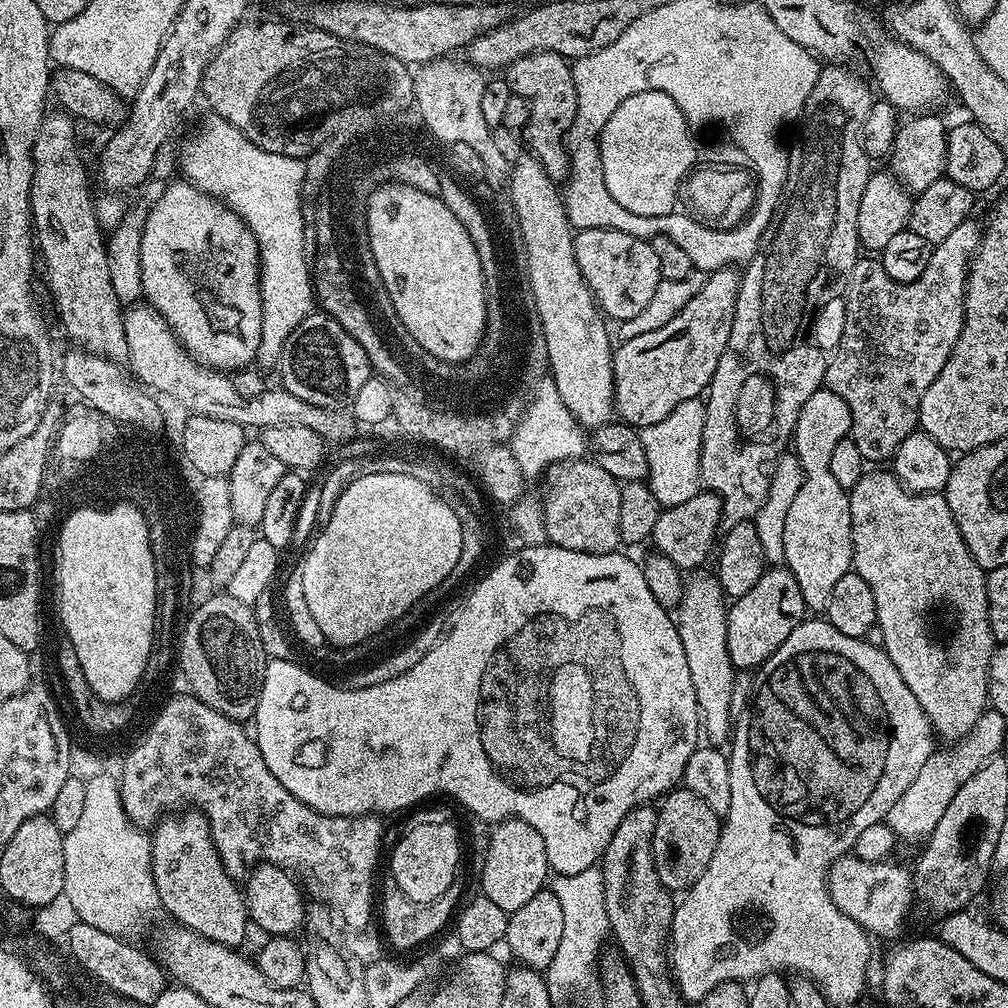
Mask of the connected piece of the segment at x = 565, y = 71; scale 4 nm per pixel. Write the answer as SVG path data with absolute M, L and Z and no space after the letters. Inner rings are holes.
M553 52L526 54L508 65L506 79L512 95L523 98L528 106L528 121L522 129L522 137L528 143L527 151L553 181L563 181L569 170L566 137L572 125L572 115L576 112L572 64Z

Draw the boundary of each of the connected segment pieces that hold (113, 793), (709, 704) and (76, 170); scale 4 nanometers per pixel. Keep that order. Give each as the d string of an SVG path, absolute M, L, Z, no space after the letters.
M105 774L84 782L86 802L78 826L64 834L64 895L70 907L76 911L75 919L82 924L106 930L121 938L136 938L143 928L148 928L161 911L158 890L154 886L152 873L152 842L147 831L130 822L122 806L120 785L117 777Z
M700 570L687 577L684 593L674 612L676 629L686 650L686 666L690 666L694 694L700 707L702 736L712 746L727 745L734 732L730 694L734 691L734 678L738 669L733 666L726 646L728 610L724 591L720 589L715 575L708 573L707 576L704 570Z
M63 110L49 111L40 130L36 134L34 150L34 178L30 186L30 206L34 240L42 257L42 268L48 271L48 288L54 298L58 314L67 334L83 350L106 357L122 364L129 359L129 348L125 334L124 306L114 291L110 280L110 267L107 261L108 246L100 221L97 220L97 205L92 198L92 188L88 185L88 168L76 141L77 121Z

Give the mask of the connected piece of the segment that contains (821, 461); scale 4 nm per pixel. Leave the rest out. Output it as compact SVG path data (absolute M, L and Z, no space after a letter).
M821 386L802 406L791 443L796 457L802 462L804 481L790 511L786 514L786 526L782 533L783 563L798 578L798 590L802 590L805 609L820 614L830 602L830 593L852 566L852 527L850 526L850 502L848 492L830 474L830 454L834 446L852 430L850 406L827 386Z

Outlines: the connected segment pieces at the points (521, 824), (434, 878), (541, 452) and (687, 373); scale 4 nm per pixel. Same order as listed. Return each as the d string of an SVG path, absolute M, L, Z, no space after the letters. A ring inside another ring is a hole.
M509 818L495 825L488 849L484 852L484 865L480 868L479 891L490 902L511 914L526 906L534 894L545 891L550 880L550 869L546 858L546 842L530 822Z
M423 808L409 815L413 816L409 818L400 841L392 848L390 880L414 903L434 903L458 879L460 832L442 809Z
M544 378L535 386L527 407L510 439L510 447L518 466L524 464L528 472L541 472L559 464L561 460L578 460L585 455L586 432L562 402L555 384Z
M735 267L720 268L717 272L707 273L702 290L666 322L666 326L658 326L658 330L650 330L646 334L638 334L638 338L620 340L612 354L613 396L616 399L614 412L625 424L631 424L639 430L646 426L654 426L654 422L662 422L674 406L687 400L695 400L707 389L714 378L714 370L718 370L718 362L722 358L722 350L730 342L730 326L734 326L736 317L736 295L740 289L741 273Z

